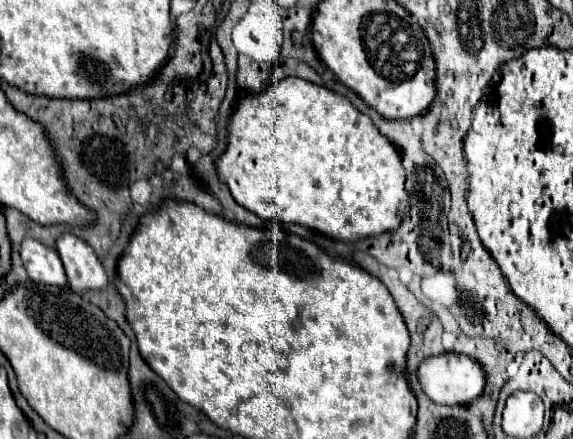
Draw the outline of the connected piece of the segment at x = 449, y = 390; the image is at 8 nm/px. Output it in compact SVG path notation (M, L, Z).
M455 352L425 358L419 364L417 378L419 378L419 384L423 386L423 392L435 404L443 404L443 406L465 406L473 402L485 388L485 372L481 364L465 354L455 354Z

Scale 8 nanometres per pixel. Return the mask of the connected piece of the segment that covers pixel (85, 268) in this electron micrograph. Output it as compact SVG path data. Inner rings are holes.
M65 232L57 238L55 250L63 260L71 290L77 294L87 294L89 290L103 290L107 286L107 274L87 242Z

